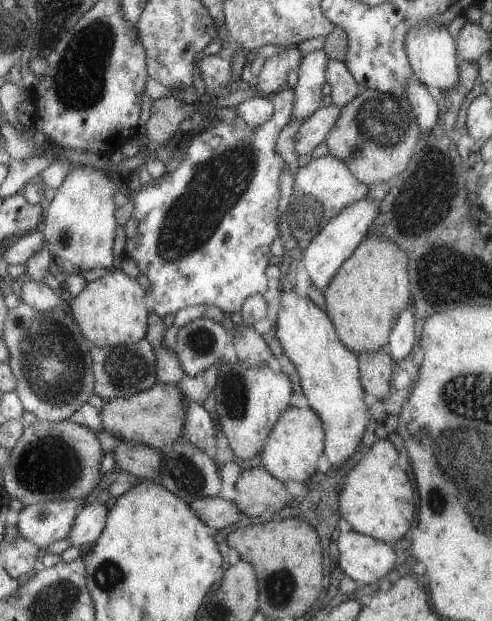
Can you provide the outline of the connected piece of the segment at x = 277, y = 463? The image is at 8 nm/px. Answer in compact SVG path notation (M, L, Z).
M288 406L276 420L256 463L281 482L305 484L318 472L316 465L324 448L325 435L317 413L310 407Z

